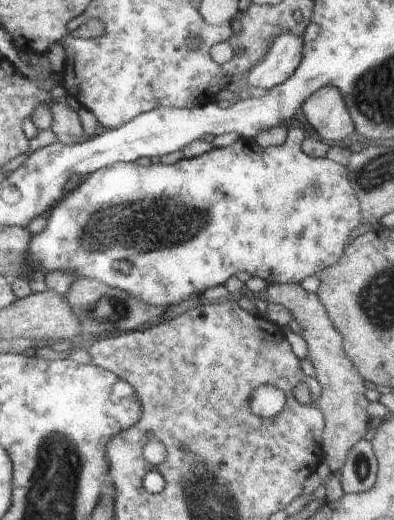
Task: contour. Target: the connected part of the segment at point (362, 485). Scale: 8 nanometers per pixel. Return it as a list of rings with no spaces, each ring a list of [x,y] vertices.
[[[362,438],[349,450],[342,466],[340,482],[345,494],[357,494],[368,491],[376,481],[377,457],[373,443]]]

